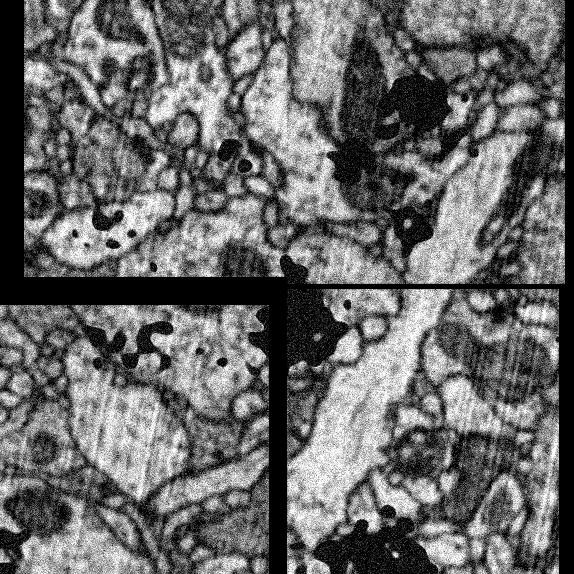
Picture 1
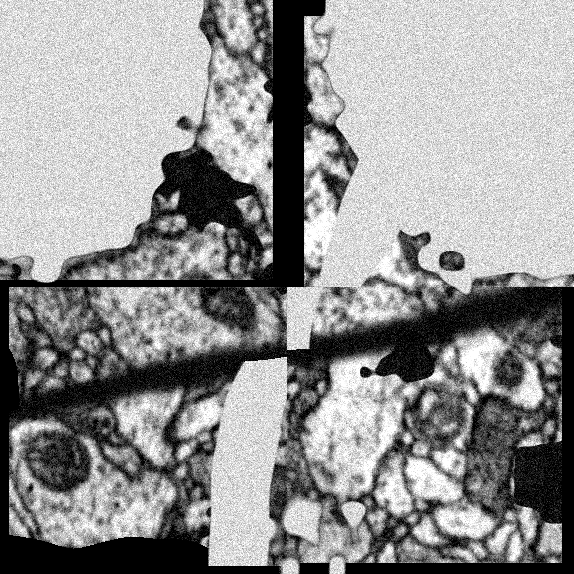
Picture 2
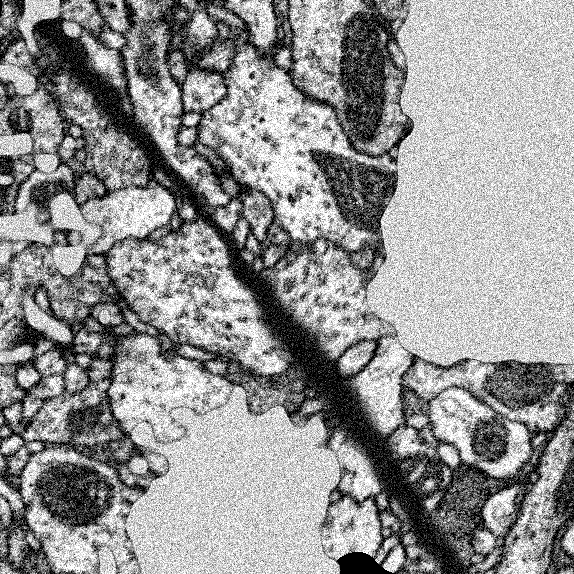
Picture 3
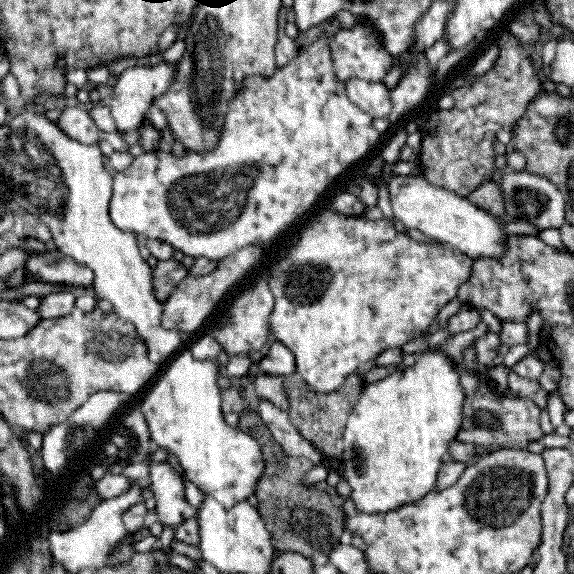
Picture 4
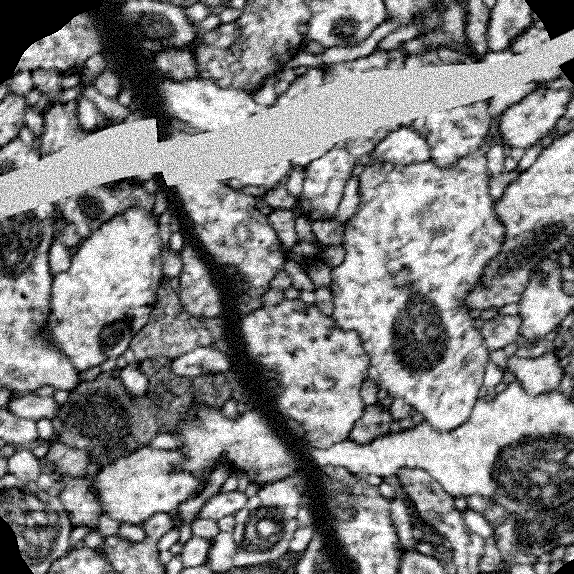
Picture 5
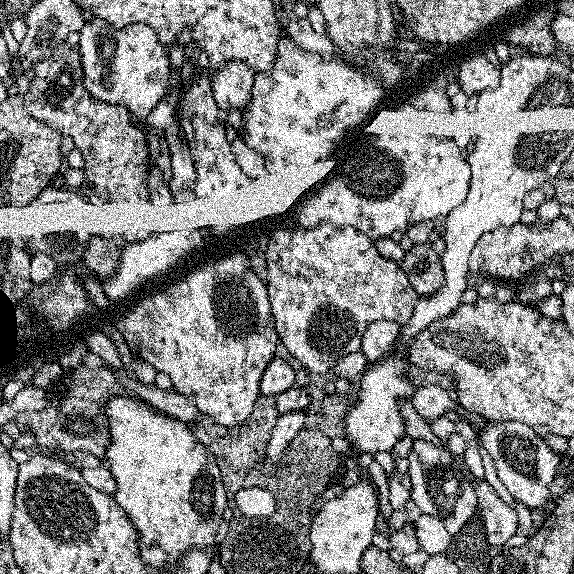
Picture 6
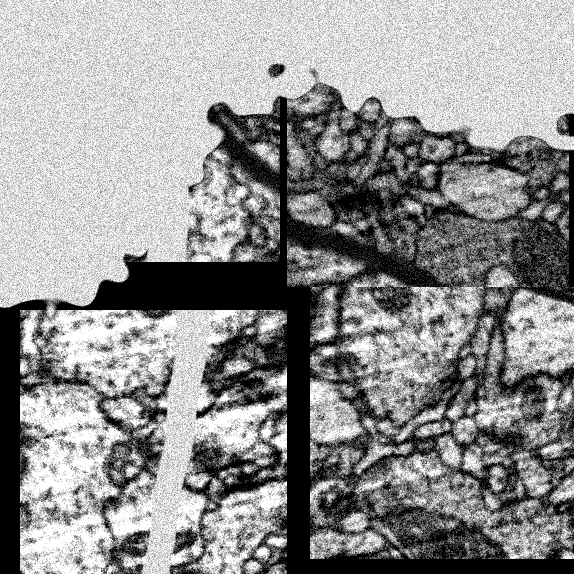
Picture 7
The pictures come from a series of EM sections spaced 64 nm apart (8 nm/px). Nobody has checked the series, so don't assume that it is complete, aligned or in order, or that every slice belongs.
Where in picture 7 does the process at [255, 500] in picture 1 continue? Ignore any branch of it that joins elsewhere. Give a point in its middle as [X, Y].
[455, 247]

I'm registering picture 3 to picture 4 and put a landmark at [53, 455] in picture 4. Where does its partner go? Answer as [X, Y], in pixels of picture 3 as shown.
[526, 447]

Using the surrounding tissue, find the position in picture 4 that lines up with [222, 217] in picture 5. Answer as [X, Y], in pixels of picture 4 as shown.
[378, 260]

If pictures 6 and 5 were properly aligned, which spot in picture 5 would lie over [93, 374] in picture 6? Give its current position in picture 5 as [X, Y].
[146, 196]

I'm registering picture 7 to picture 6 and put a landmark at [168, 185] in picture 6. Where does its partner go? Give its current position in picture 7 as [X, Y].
[254, 466]

